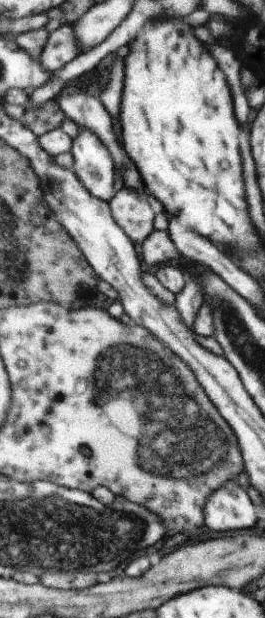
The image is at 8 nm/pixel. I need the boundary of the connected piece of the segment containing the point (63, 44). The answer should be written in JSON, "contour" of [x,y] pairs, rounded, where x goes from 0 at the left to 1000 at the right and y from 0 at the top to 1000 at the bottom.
{"contour":[[[230,37],[219,45],[185,53],[147,95],[174,110],[211,117],[275,100],[309,86],[313,79],[294,70],[275,40]]]}

